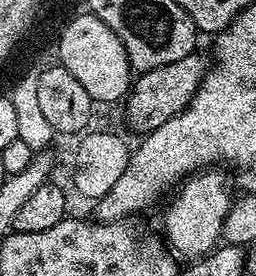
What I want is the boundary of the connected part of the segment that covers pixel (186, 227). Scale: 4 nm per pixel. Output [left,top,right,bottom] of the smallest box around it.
[164,170,233,258]

